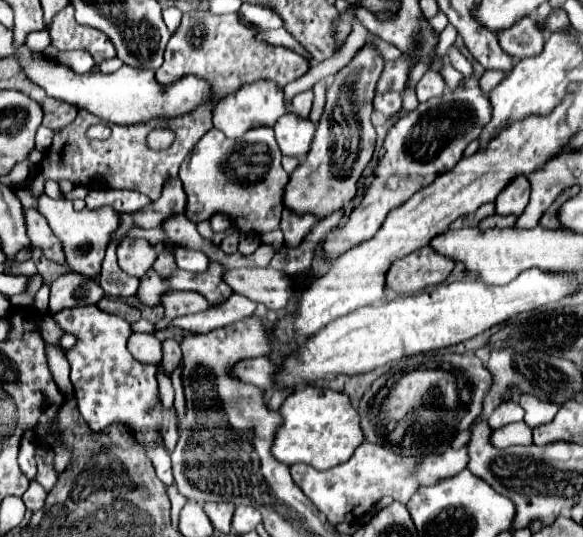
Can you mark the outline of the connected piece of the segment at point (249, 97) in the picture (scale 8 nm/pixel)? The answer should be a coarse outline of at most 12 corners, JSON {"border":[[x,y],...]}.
{"border":[[259,81],[221,99],[213,125],[237,139],[283,113],[307,117],[313,91],[285,107],[275,83]]}

